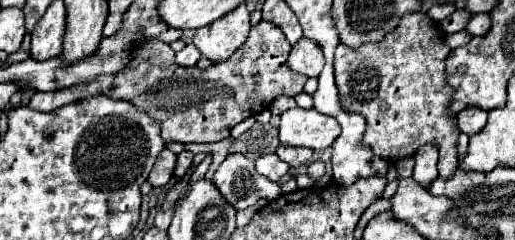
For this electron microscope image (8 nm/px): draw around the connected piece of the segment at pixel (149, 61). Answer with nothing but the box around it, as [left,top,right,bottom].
[29,21,307,143]

